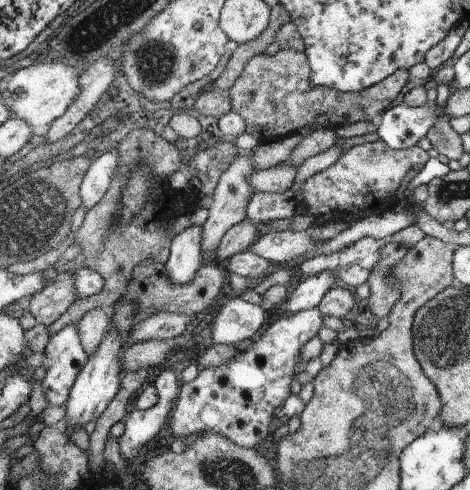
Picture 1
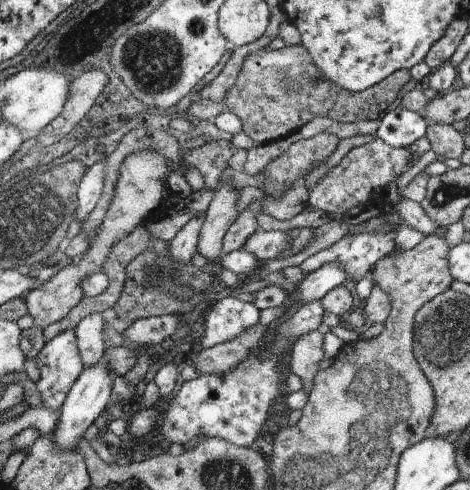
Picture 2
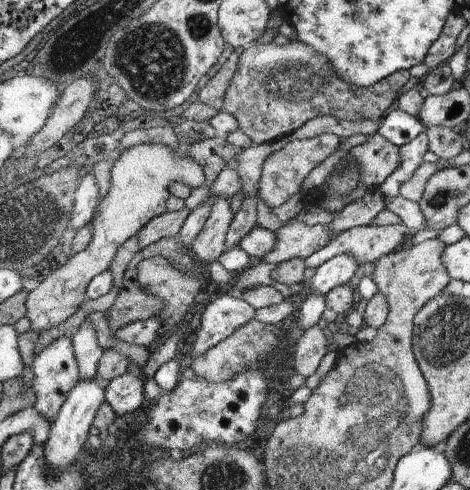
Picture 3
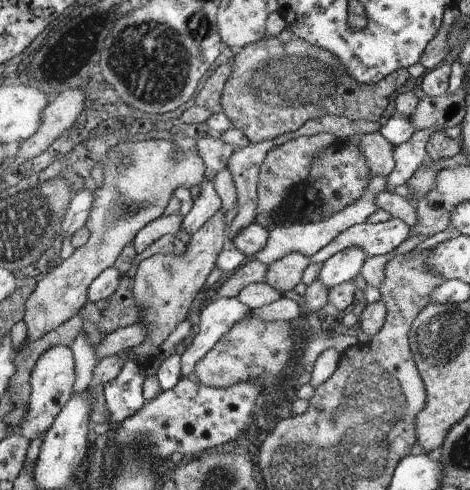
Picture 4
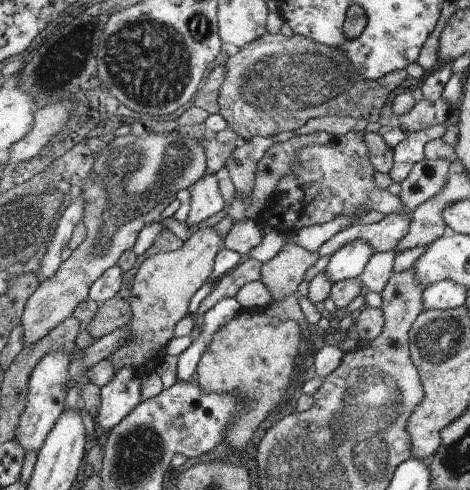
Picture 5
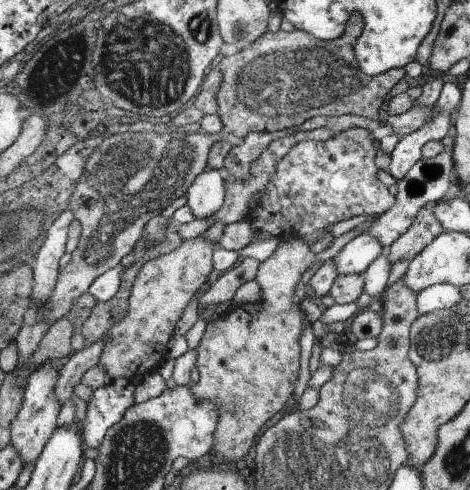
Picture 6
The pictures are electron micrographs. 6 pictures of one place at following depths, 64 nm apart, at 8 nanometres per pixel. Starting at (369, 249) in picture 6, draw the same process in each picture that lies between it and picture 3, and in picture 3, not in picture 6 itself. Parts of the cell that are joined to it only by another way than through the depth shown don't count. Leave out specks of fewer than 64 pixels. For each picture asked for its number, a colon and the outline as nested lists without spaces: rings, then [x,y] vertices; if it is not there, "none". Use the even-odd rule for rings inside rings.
3: [[[339,254],[317,268],[315,276],[309,282],[309,292],[325,296],[329,290],[353,282],[355,276],[357,276],[357,258],[353,254]]]
4: [[[345,248],[343,252],[331,256],[321,266],[321,272],[319,272],[317,280],[321,280],[329,290],[333,286],[343,284],[343,282],[351,282],[351,278],[361,272],[361,266],[363,266],[365,260],[367,260],[367,254],[363,254],[363,250]]]
5: [[[355,240],[351,244],[345,244],[343,248],[339,248],[339,252],[335,252],[329,258],[325,266],[325,274],[331,278],[333,284],[341,280],[353,280],[365,270],[373,254],[375,250],[365,240]]]

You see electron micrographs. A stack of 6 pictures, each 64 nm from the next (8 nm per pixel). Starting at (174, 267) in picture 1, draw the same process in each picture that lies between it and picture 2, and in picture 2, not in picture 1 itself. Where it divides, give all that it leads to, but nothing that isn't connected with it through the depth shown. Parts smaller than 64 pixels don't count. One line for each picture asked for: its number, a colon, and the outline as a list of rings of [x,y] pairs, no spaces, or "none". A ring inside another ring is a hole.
2: [[[193,216],[189,222],[185,222],[185,226],[181,226],[177,236],[171,242],[167,242],[169,254],[173,256],[175,262],[191,264],[191,256],[197,252],[197,240],[199,240],[203,222],[205,222],[205,216]]]

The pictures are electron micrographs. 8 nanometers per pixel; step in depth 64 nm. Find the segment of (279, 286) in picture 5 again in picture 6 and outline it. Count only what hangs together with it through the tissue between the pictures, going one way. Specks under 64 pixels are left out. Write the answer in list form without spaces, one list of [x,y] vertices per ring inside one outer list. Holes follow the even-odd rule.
[[[279,240],[275,252],[263,260],[257,268],[255,282],[261,288],[261,302],[255,304],[231,304],[231,308],[221,314],[215,322],[207,322],[205,332],[201,336],[197,350],[197,370],[199,370],[199,382],[189,382],[187,388],[193,392],[195,400],[199,402],[209,402],[217,408],[219,420],[215,428],[215,438],[213,438],[213,462],[219,462],[217,468],[229,466],[237,468],[241,466],[239,458],[247,454],[251,448],[259,428],[283,408],[285,400],[293,392],[293,384],[297,380],[297,370],[299,370],[299,336],[303,332],[303,314],[297,306],[291,304],[293,298],[293,286],[299,284],[301,274],[305,270],[311,270],[311,264],[315,262],[315,254],[309,250],[305,240]]]

